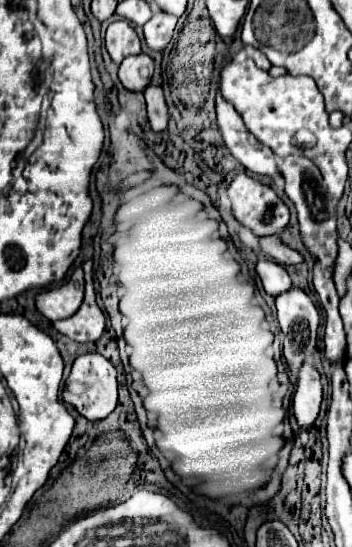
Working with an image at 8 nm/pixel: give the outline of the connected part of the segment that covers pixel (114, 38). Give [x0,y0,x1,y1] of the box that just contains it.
[106,20,140,64]

